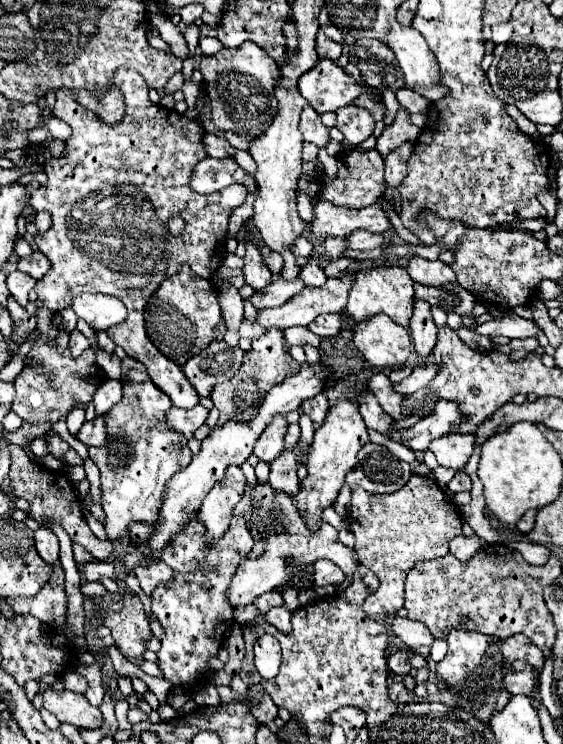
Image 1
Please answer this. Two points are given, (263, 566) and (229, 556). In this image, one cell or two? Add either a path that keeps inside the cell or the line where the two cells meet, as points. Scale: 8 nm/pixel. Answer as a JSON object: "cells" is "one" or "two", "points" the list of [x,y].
{"cells":"two","points":[[234,607],[231,606],[227,598],[227,588],[229,588],[237,566],[242,562],[242,559],[247,557]]}

